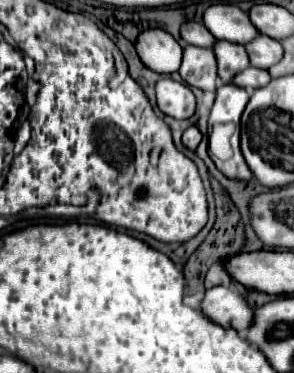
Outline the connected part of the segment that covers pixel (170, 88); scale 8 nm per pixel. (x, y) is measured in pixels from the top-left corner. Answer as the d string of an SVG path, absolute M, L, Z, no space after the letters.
M168 76L156 84L156 96L158 108L176 120L186 120L196 110L196 98L192 90L186 84L174 82Z

